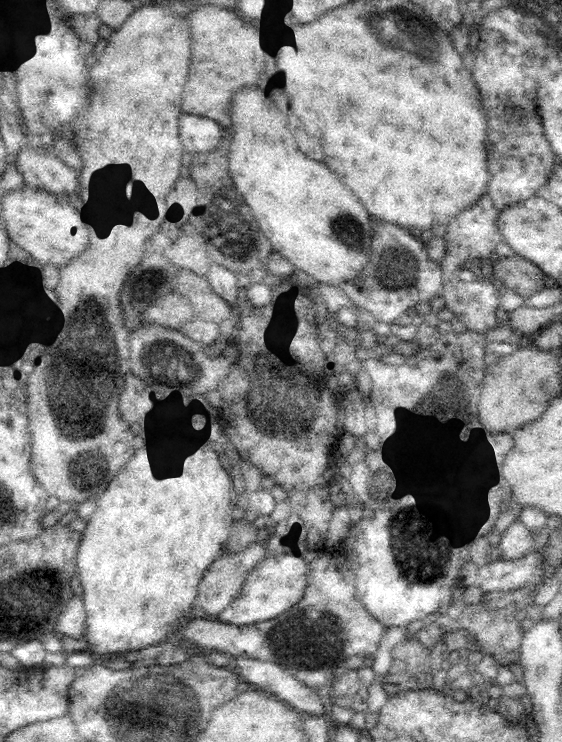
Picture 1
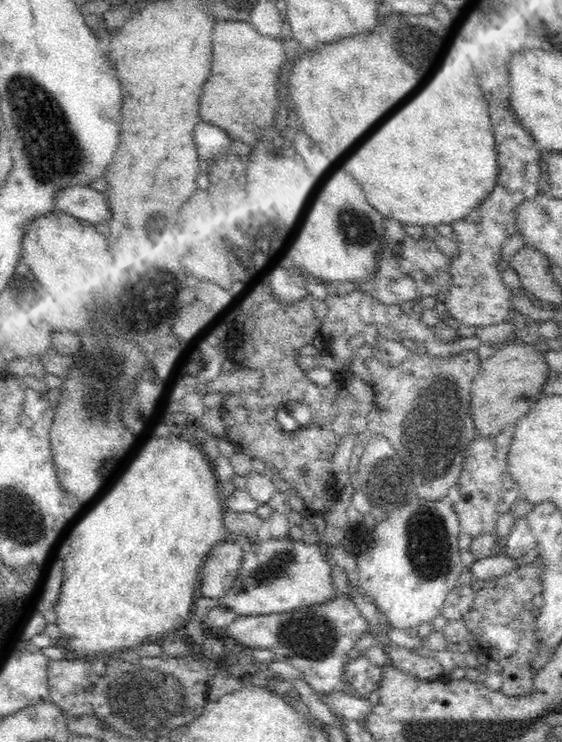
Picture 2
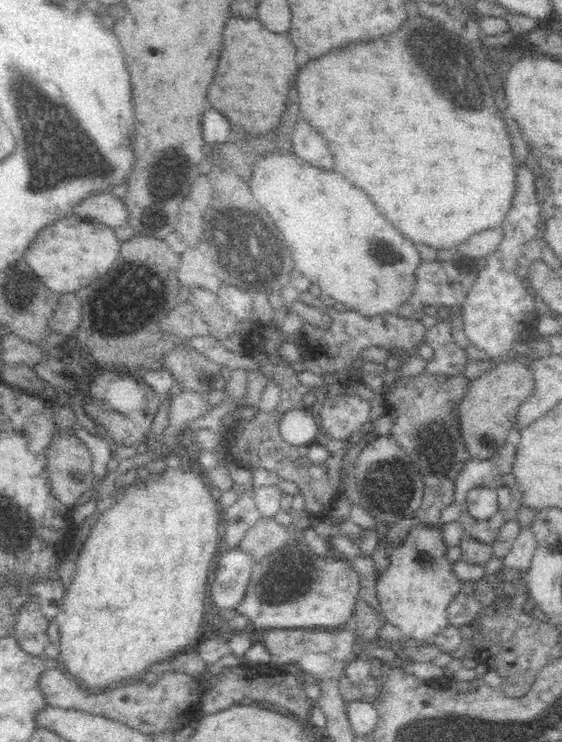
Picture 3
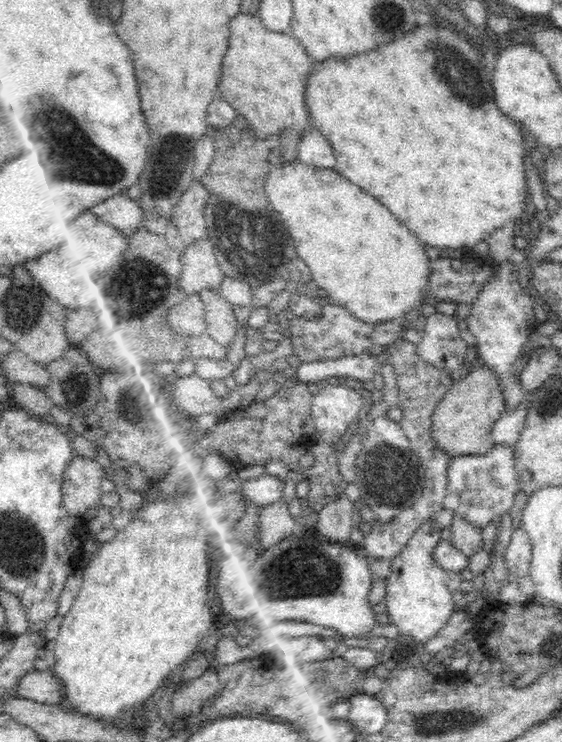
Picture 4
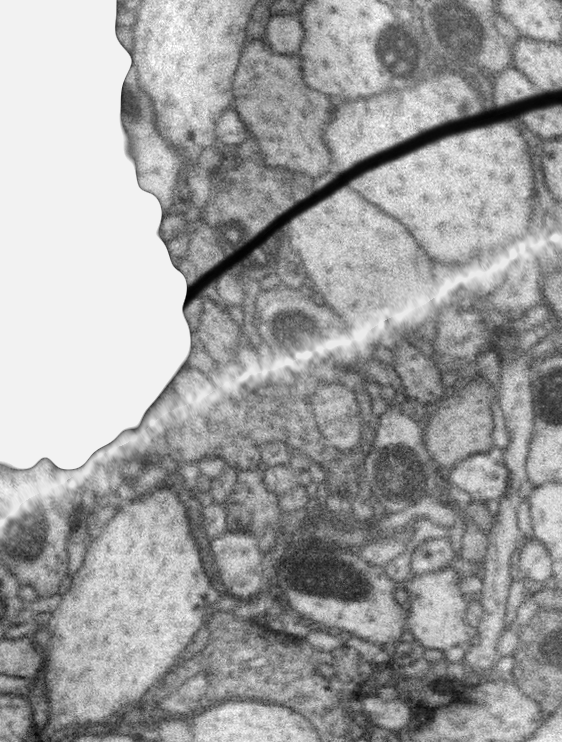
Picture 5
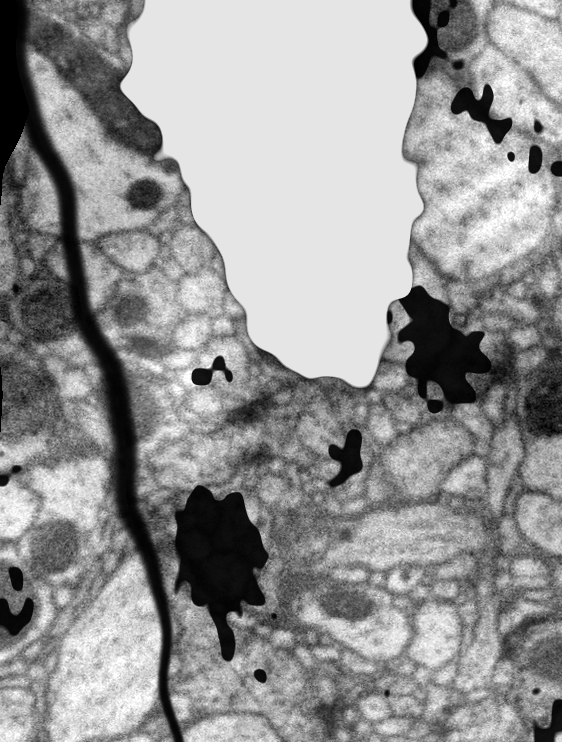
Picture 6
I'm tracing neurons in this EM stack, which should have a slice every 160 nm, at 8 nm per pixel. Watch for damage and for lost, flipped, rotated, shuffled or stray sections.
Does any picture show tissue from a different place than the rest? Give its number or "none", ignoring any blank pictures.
none

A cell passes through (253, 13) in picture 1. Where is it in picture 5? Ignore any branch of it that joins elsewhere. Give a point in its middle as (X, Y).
(284, 35)

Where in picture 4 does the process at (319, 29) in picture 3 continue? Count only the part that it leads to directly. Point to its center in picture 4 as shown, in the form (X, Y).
(342, 5)

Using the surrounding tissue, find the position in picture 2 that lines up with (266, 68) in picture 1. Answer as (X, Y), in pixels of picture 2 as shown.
(270, 79)

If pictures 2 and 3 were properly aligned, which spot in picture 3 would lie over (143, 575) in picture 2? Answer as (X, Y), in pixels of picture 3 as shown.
(152, 589)

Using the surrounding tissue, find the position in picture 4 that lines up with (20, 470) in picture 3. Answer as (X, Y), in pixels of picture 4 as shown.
(24, 478)

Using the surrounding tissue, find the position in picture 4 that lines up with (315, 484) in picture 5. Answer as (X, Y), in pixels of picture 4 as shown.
(309, 488)

